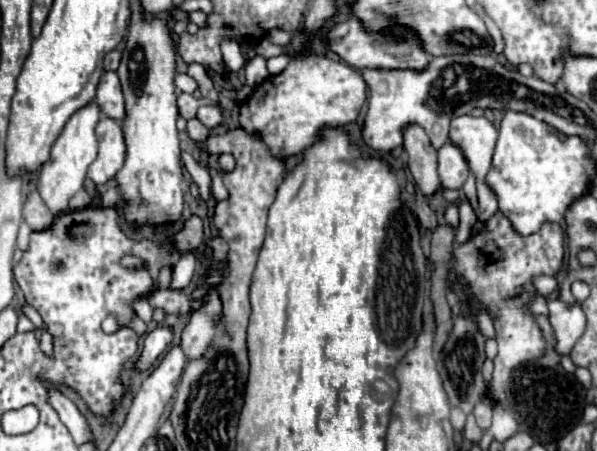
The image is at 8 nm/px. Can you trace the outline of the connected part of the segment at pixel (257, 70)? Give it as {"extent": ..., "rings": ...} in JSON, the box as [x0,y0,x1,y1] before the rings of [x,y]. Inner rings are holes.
{"extent":[244,56,270,88],"rings":[[[262,56],[250,58],[250,60],[246,62],[244,70],[246,70],[246,84],[248,84],[250,88],[260,86],[260,82],[264,82],[264,80],[270,76],[268,70],[266,70],[266,60],[264,60]]]}

